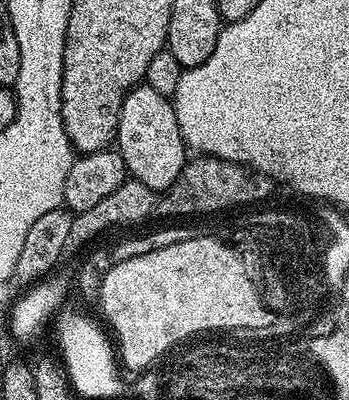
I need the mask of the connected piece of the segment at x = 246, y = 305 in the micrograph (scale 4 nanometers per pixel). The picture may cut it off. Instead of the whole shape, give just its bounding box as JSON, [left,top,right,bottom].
[99,234,269,369]

